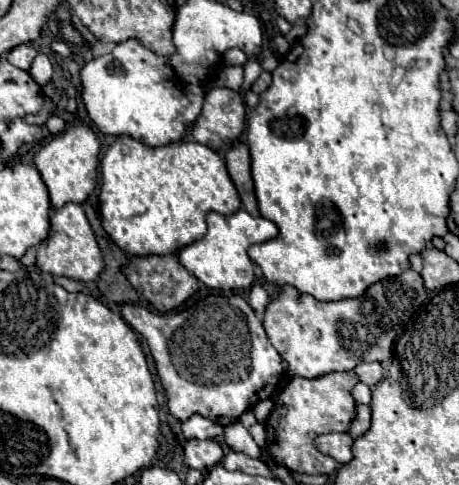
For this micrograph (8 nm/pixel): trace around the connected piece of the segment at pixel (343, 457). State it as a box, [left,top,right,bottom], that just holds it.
[315,433,353,465]

